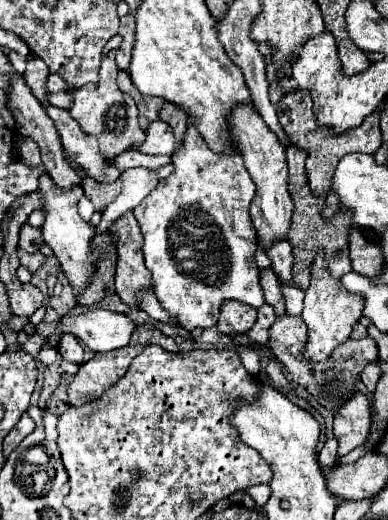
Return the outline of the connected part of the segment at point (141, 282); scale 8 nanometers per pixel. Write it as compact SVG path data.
M126 211L118 217L108 233L116 243L118 265L116 265L116 293L126 305L136 305L136 291L140 287L152 287L148 269L142 259L142 235L134 219L134 211Z

